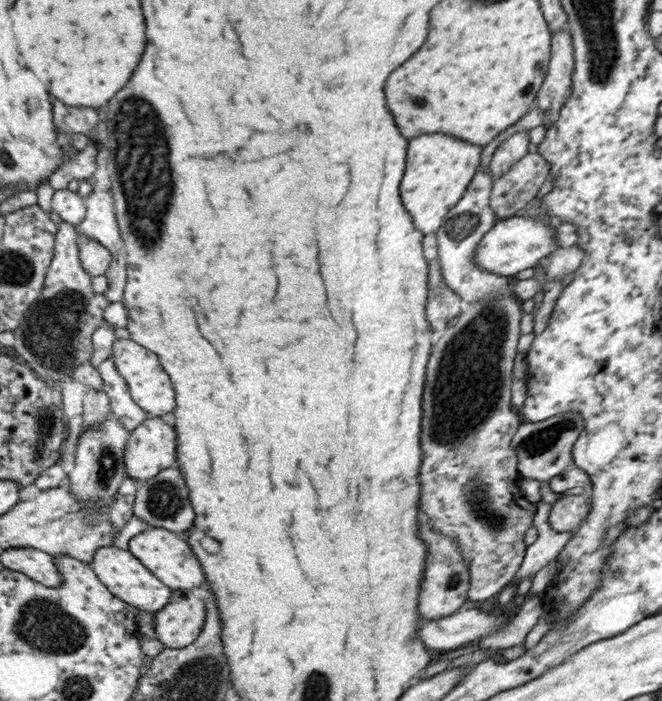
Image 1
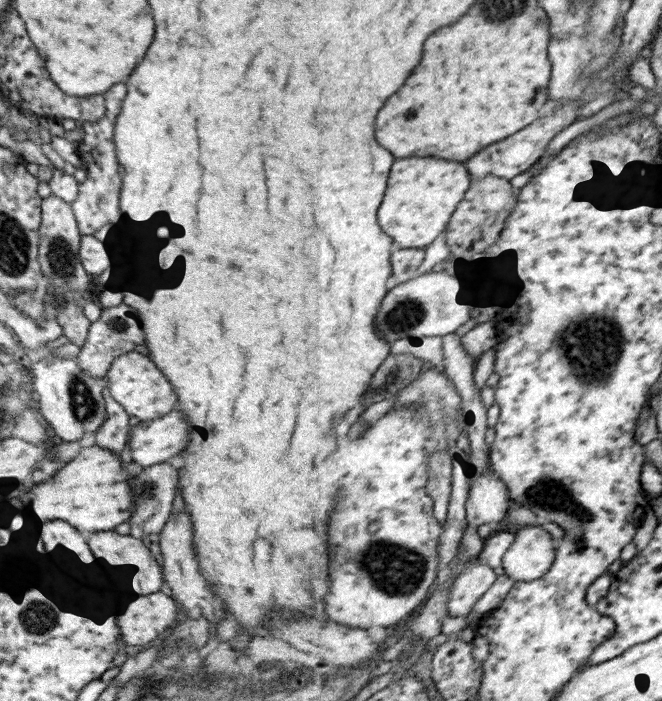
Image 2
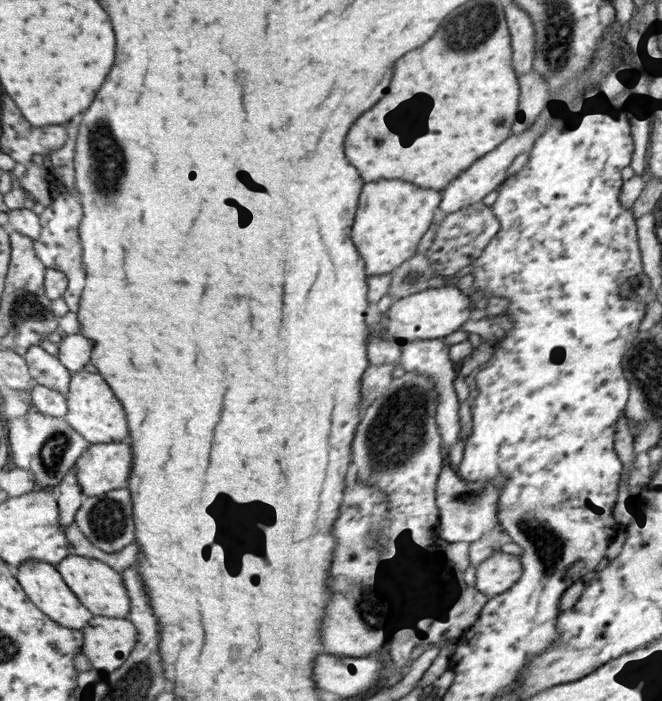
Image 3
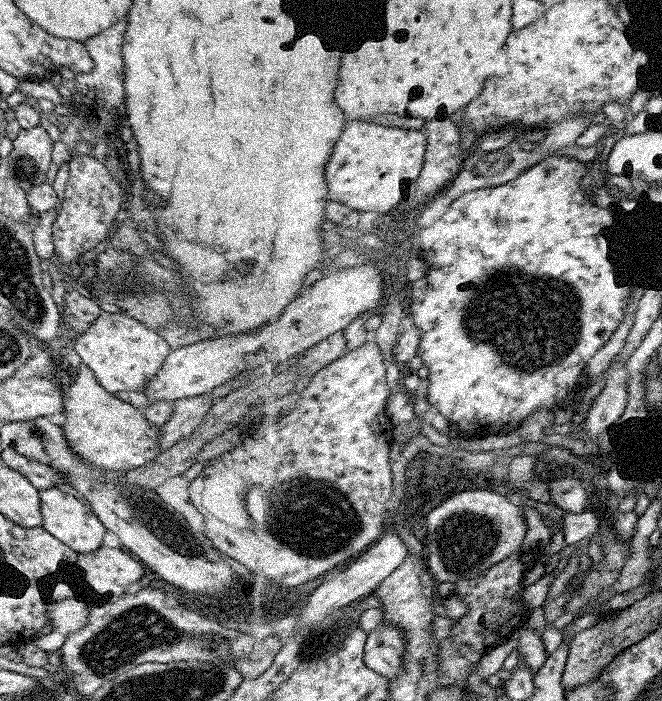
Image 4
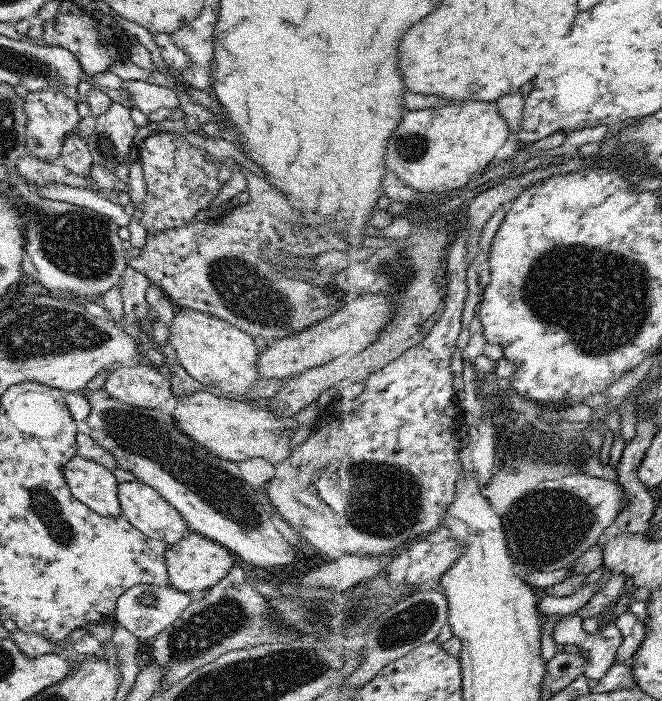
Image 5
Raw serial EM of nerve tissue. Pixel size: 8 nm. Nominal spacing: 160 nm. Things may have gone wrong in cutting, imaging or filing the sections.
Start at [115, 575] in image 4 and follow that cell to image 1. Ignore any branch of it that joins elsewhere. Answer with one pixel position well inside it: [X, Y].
[177, 625]

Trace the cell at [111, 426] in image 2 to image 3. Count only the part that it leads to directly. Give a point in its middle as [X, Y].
[68, 495]

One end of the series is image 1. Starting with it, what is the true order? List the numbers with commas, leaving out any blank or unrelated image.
1, 3, 2, 4, 5

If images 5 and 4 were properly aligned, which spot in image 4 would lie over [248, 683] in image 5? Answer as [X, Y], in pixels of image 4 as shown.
[165, 692]

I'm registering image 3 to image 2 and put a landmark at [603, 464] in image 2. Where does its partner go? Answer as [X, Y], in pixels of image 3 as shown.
[575, 482]

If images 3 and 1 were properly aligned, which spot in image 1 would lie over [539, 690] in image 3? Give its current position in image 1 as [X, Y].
[621, 627]

